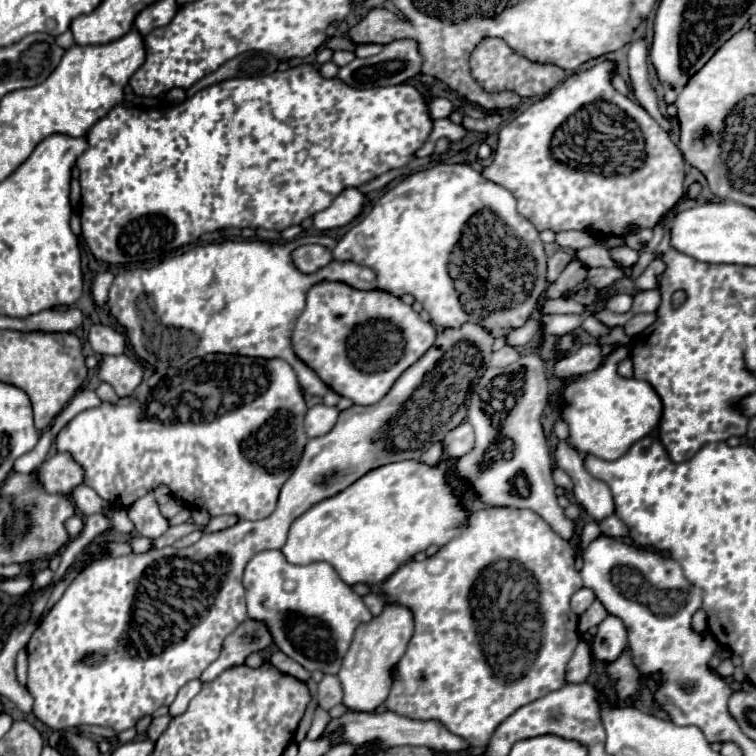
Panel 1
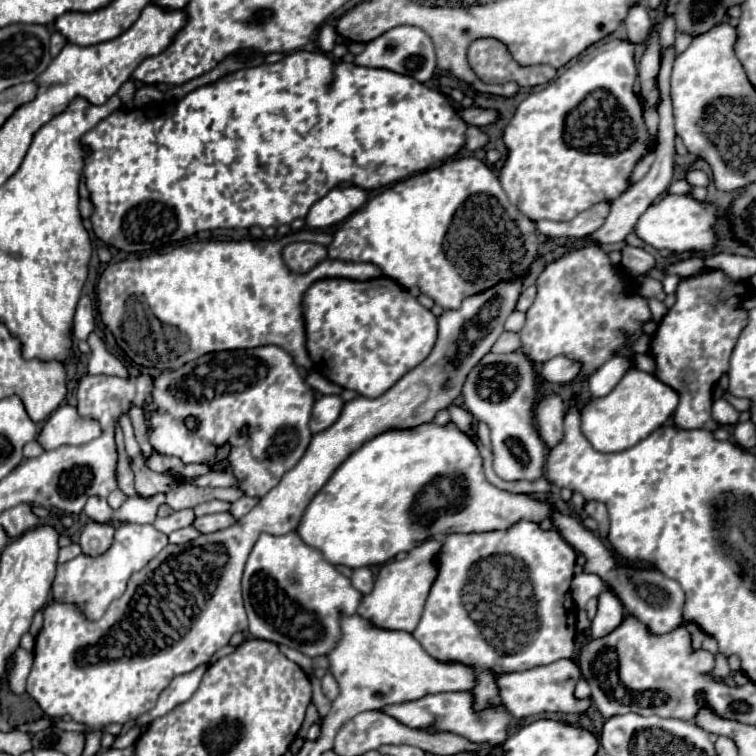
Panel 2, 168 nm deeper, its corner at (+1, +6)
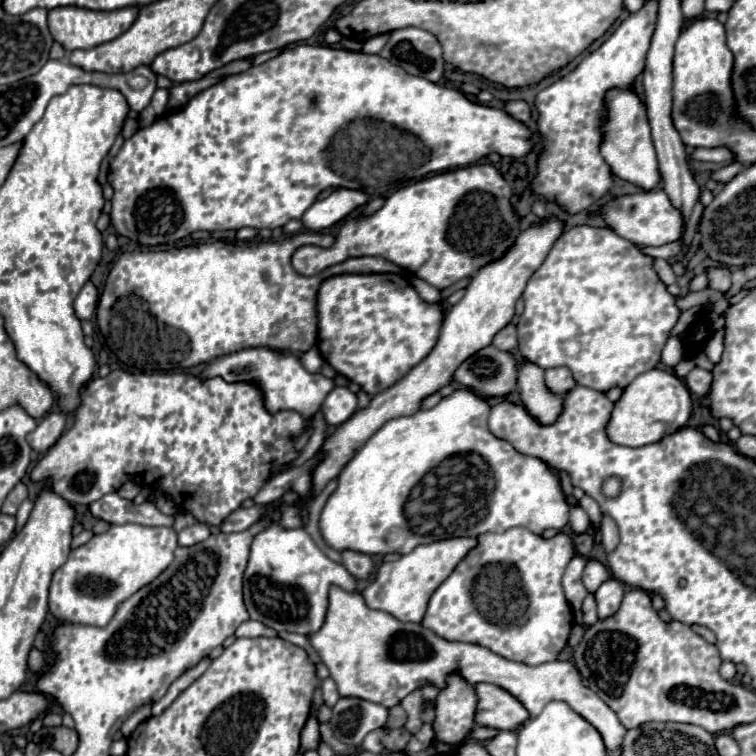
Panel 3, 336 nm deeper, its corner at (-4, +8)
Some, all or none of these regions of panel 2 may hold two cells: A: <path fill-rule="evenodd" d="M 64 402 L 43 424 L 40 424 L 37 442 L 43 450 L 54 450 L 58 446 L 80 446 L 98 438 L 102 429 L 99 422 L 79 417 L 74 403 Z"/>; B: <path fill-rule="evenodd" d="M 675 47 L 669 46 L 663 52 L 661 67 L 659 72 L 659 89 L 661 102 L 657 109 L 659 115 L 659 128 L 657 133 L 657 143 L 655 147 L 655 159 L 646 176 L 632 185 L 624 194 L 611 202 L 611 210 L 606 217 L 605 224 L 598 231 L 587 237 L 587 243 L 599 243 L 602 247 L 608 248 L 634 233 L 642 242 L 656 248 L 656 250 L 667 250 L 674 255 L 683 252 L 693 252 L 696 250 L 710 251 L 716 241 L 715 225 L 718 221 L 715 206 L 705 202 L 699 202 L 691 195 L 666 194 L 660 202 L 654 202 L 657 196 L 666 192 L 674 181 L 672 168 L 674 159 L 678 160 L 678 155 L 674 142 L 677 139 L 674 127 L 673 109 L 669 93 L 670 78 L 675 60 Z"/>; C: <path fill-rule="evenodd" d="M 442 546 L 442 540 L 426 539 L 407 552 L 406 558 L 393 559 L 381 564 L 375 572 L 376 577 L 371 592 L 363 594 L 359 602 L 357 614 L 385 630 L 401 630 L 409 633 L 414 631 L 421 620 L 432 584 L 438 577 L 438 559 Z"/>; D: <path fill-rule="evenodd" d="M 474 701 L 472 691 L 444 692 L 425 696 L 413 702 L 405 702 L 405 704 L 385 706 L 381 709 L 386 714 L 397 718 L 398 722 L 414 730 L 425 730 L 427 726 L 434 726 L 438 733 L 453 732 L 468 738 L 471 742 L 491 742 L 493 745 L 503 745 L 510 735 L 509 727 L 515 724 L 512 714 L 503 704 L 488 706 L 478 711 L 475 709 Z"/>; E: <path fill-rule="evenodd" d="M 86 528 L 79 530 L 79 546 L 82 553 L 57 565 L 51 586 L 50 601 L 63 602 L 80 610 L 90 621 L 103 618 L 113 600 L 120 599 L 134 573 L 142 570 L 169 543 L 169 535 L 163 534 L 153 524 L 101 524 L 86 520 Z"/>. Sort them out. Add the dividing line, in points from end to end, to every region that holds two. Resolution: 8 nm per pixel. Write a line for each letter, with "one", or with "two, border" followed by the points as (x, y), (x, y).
A: one
B: two, border (654, 202), (651, 202), (634, 222), (633, 232)
C: one
D: one
E: two, border (115, 524), (112, 541), (102, 553), (97, 555), (82, 553)

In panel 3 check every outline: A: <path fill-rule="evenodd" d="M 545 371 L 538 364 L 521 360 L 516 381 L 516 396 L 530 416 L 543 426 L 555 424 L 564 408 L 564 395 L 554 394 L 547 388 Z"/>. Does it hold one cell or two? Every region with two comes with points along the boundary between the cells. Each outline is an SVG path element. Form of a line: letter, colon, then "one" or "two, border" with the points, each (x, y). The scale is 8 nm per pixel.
A: one

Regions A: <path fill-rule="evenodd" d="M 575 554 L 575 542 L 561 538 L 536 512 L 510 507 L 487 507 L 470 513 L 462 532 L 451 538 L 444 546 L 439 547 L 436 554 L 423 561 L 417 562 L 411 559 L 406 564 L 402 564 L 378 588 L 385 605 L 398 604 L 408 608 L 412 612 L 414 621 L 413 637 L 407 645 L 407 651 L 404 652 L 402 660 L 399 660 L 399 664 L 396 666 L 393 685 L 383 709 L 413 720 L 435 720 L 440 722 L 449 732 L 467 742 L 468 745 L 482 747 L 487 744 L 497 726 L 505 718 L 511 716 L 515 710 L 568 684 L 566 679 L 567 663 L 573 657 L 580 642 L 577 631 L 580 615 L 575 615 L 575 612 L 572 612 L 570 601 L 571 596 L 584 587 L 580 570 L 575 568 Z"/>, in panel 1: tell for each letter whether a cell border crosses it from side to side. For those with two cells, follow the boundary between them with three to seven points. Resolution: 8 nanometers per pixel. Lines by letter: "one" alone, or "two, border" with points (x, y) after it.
A: one

